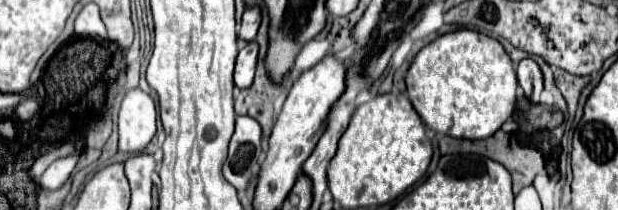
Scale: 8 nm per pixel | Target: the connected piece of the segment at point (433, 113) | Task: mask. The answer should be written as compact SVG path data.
M455 30L427 44L407 72L407 94L427 128L453 138L493 136L513 114L517 90L515 66L495 38L475 30Z

